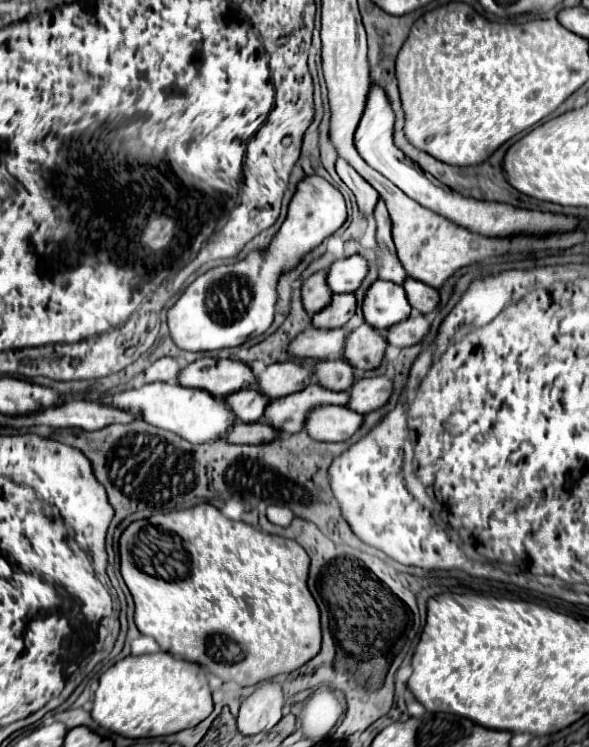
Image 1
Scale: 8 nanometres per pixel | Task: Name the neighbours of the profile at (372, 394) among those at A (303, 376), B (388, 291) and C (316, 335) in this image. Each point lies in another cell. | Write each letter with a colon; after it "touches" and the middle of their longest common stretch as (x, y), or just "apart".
A: apart
B: apart
C: apart

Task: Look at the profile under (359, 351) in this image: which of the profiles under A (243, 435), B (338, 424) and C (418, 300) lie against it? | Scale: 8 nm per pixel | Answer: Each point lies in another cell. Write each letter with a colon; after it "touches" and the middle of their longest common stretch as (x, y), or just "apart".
A: apart
B: apart
C: apart

